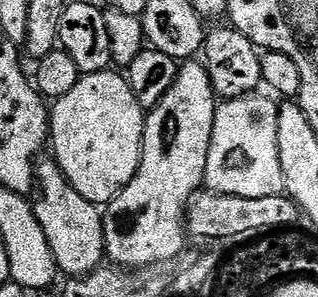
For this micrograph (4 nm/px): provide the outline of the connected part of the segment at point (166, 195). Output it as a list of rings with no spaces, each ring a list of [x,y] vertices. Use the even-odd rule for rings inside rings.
[[[198,60],[185,61],[179,67],[172,86],[158,100],[157,106],[147,113],[141,162],[132,182],[103,211],[106,254],[113,265],[124,270],[162,266],[183,252],[188,241],[186,209],[205,183],[217,105],[218,97],[205,65]]]

